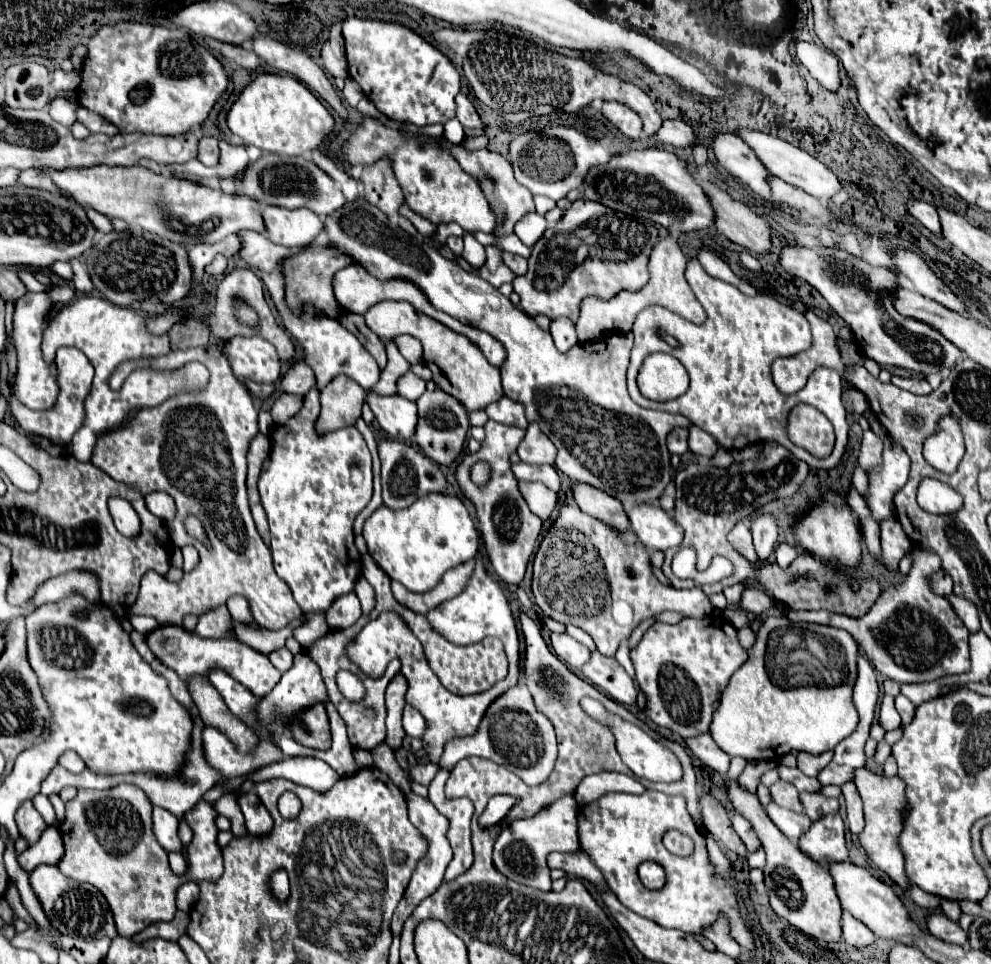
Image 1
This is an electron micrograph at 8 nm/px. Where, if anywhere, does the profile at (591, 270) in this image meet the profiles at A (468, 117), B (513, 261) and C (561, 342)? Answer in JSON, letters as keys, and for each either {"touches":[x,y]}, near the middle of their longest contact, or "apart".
{"A":"apart","B":{"touches":[527,269]},"C":{"touches":[564,317]}}

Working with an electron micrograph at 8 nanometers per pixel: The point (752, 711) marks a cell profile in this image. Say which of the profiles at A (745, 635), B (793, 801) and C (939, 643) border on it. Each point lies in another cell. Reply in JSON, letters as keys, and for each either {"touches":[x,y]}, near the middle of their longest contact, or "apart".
{"A":{"touches":[753,644]},"B":"apart","C":{"touches":[826,625]}}

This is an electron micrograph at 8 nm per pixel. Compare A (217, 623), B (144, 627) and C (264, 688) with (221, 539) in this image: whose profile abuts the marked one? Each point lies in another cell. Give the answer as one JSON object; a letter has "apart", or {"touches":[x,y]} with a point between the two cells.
{"A":{"touches":[211,608]},"B":{"touches":[146,616]},"C":{"touches":[170,623]}}

